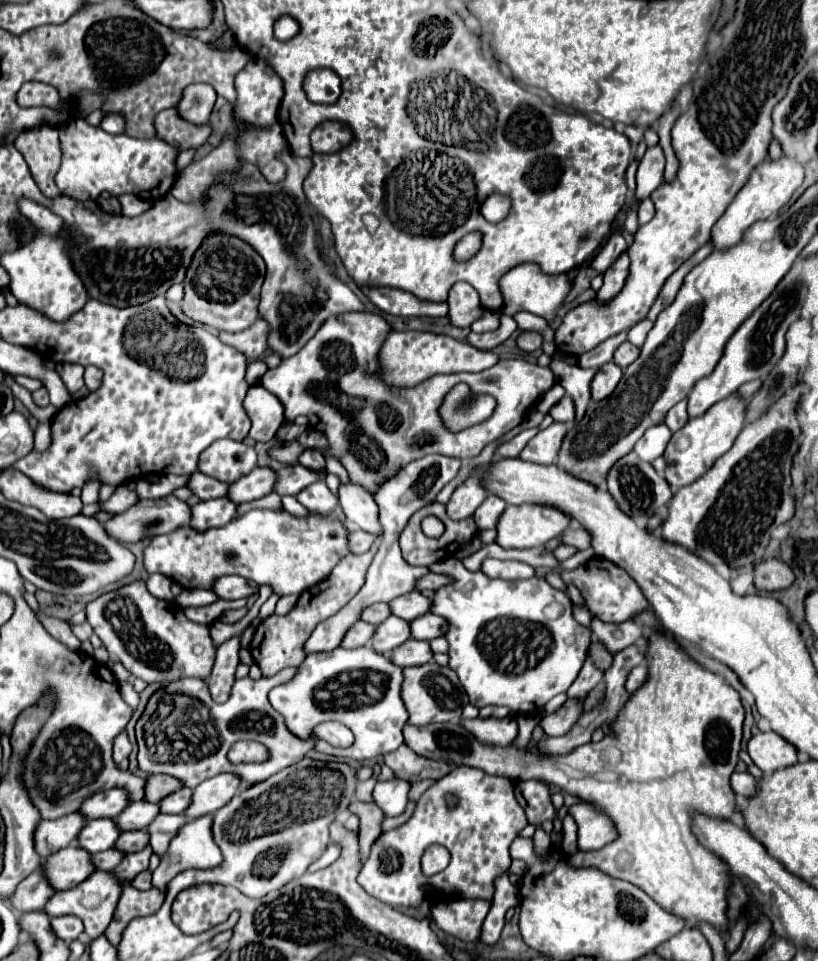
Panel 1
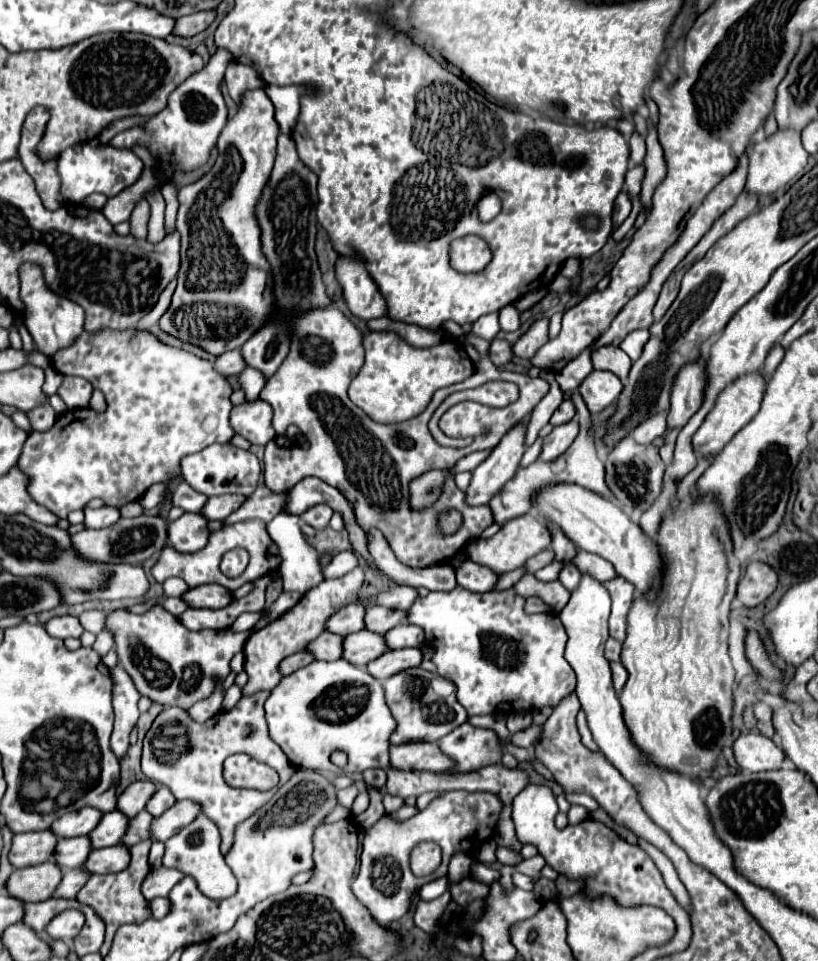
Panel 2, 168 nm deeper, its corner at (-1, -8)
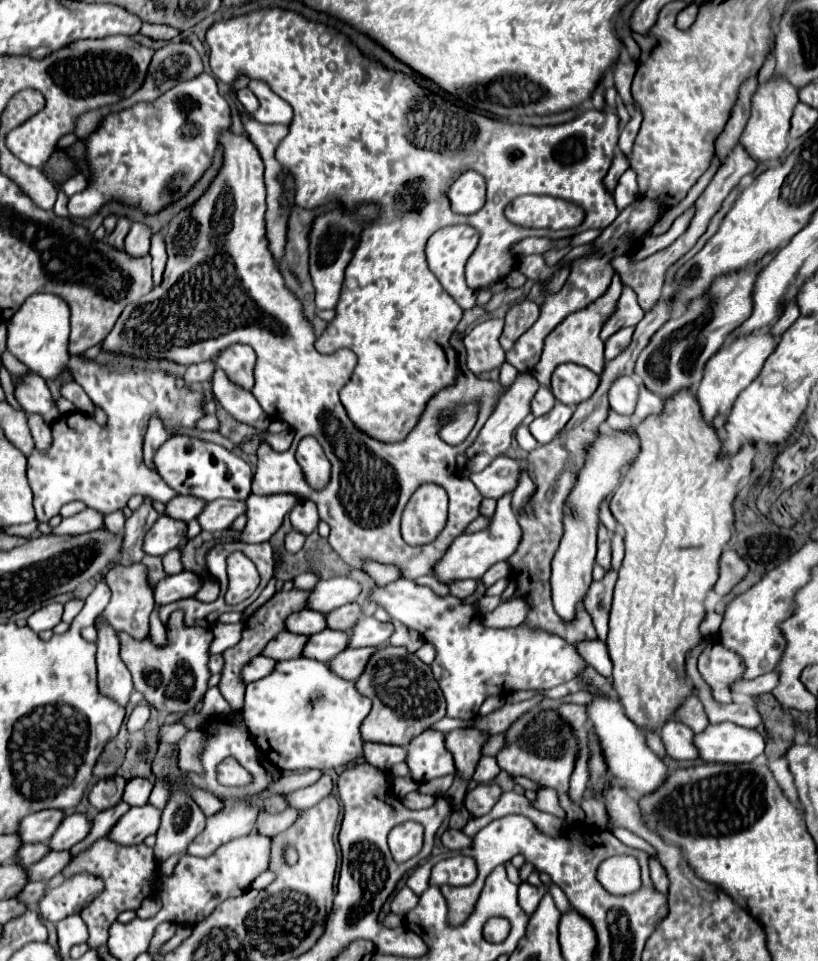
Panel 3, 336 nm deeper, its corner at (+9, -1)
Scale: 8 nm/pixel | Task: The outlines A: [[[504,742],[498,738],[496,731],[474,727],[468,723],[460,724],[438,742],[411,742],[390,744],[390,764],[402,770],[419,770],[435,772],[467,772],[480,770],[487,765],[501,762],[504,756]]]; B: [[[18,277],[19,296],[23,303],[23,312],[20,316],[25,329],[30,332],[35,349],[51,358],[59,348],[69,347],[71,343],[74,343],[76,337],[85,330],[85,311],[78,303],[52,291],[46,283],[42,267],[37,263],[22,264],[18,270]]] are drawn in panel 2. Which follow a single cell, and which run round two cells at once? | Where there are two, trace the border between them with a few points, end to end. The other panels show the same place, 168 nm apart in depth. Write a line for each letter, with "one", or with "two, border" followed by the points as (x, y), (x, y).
A: two, border (437, 742), (439, 748), (456, 763), (447, 770)
B: one

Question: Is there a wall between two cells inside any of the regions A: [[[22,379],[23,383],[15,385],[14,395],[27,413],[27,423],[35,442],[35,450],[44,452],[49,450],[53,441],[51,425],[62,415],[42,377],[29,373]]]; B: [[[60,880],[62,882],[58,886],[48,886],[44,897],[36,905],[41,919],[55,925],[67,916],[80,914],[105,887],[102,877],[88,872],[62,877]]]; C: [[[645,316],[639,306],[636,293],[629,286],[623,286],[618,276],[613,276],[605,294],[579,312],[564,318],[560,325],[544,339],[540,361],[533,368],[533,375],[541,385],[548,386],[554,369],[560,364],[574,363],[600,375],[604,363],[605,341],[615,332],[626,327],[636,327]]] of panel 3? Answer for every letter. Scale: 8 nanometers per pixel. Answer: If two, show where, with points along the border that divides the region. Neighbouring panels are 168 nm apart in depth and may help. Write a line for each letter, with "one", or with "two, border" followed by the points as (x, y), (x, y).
A: two, border (27, 415), (35, 413), (50, 425)
B: one
C: two, border (623, 286), (617, 300), (616, 311), (600, 328), (599, 336), (604, 341)

